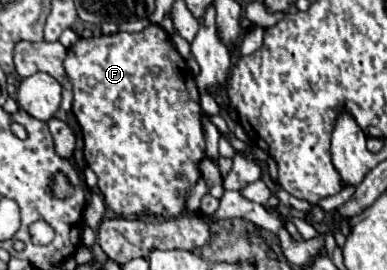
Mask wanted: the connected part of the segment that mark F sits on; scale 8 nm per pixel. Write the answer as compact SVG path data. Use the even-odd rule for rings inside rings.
M150 24L140 34L128 34L128 32L116 32L112 36L92 36L92 38L78 38L72 48L68 48L68 56L64 60L64 68L68 74L68 80L74 86L74 104L72 112L76 114L82 134L84 134L84 158L88 166L98 176L98 188L104 196L106 206L116 212L118 216L136 216L136 214L156 214L164 218L176 218L180 214L186 214L186 200L190 196L190 190L200 178L200 162L206 158L204 154L204 130L202 130L202 108L200 108L200 94L194 82L194 76L186 68L186 60L178 54L174 44L170 42L170 36L156 24ZM182 172L184 180L176 180L174 174Z

